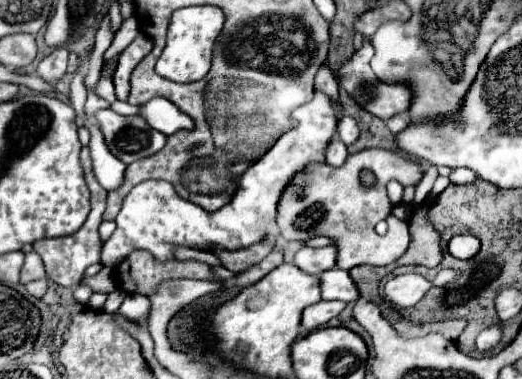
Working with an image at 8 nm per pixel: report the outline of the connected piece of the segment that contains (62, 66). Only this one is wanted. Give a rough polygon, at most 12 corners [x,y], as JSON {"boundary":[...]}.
{"boundary":[[55,48],[37,66],[47,82],[67,72],[67,48]]}

